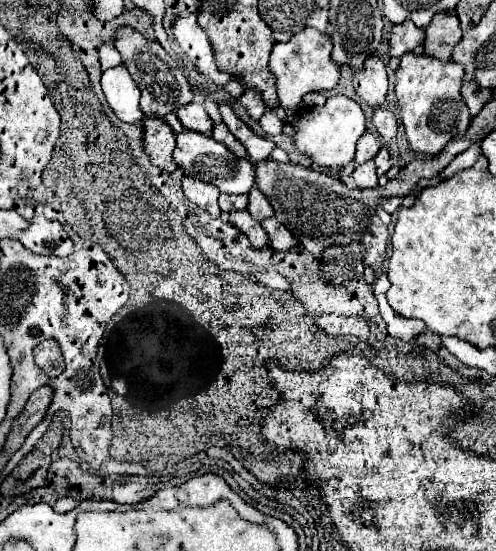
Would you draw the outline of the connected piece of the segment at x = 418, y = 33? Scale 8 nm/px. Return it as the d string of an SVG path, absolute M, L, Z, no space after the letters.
M404 21L400 25L394 25L392 29L390 55L400 57L408 51L414 51L422 43L424 43L424 29L418 29L416 25L412 25L412 21Z

